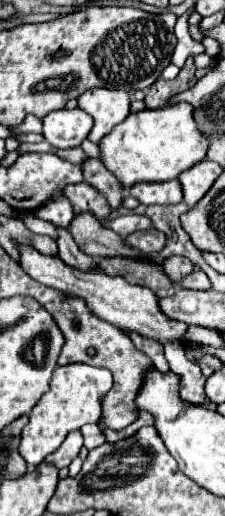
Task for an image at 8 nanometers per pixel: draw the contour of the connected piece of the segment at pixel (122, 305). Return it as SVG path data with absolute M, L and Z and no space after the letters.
M17 244L17 250L21 254L21 258L19 258L21 268L33 280L37 280L37 282L41 282L41 284L45 284L49 288L55 288L59 292L83 298L87 302L89 310L95 316L111 322L119 330L137 332L143 338L159 342L161 346L169 344L169 342L179 342L187 352L195 352L195 350L203 348L203 344L185 338L185 334L189 330L187 324L171 320L161 312L159 300L157 300L157 296L153 296L153 290L143 288L143 286L133 286L133 284L125 282L121 276L109 276L99 266L93 268L93 270L85 270L85 272L77 270L77 268L71 268L59 256L45 256L45 254L37 252L33 246L27 246L27 244Z

